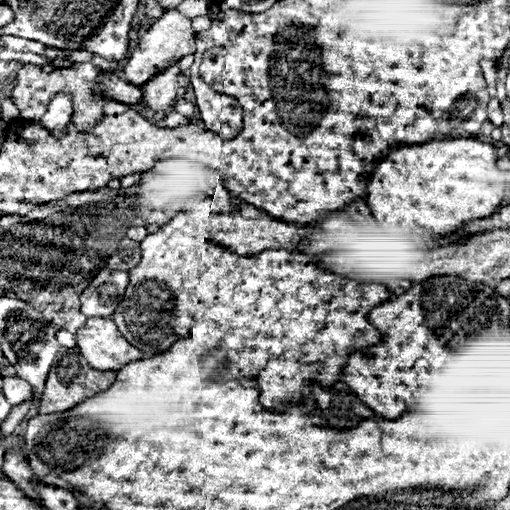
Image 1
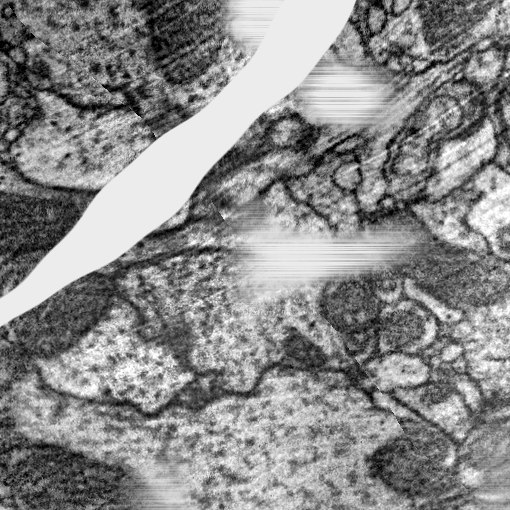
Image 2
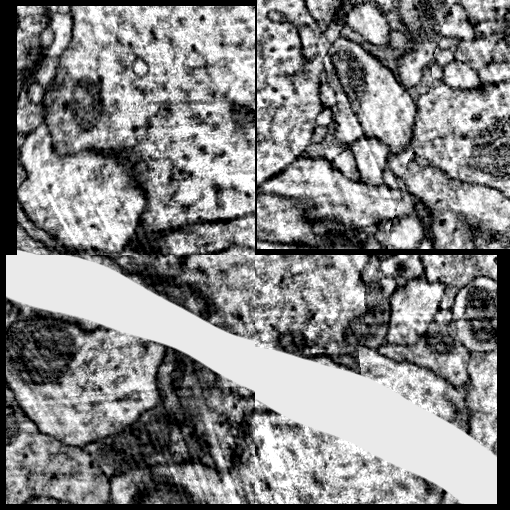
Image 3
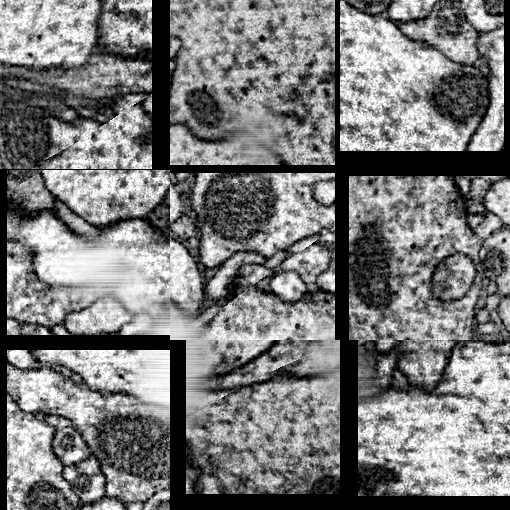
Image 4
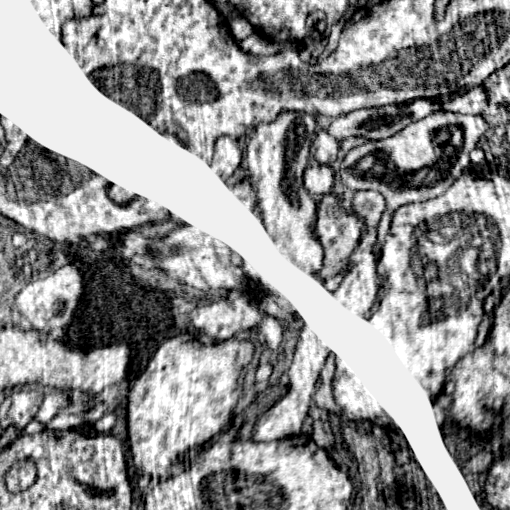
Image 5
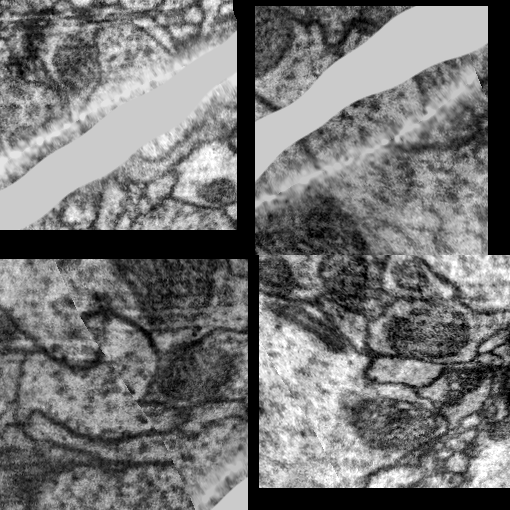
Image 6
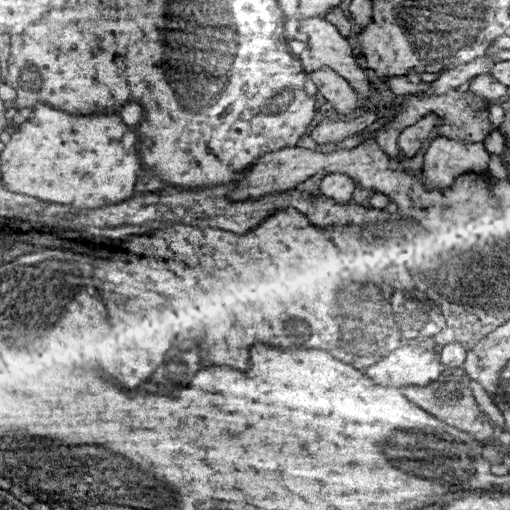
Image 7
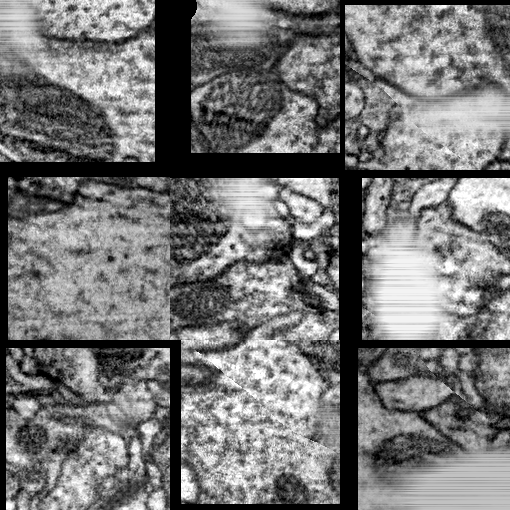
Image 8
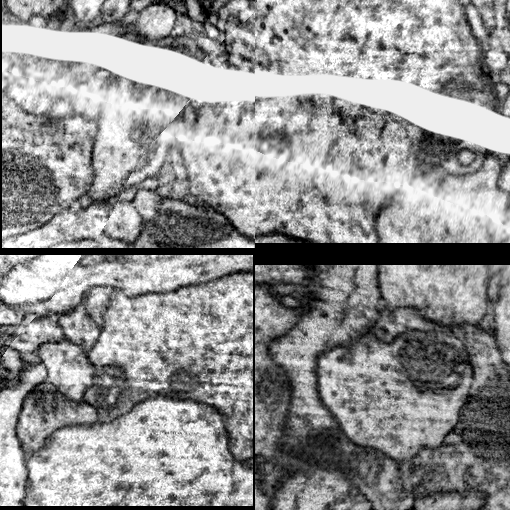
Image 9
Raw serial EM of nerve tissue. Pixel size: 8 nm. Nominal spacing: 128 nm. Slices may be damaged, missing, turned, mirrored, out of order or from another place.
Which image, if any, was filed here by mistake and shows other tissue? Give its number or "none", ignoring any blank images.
5

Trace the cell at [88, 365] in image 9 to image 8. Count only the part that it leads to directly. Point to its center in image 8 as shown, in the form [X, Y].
[422, 395]

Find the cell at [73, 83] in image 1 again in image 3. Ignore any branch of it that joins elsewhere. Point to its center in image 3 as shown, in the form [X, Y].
[479, 54]

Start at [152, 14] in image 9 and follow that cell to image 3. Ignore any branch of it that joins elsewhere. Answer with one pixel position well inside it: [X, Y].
[367, 19]

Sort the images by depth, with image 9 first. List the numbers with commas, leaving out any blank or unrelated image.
9, 3, 4, 1, 7, 2, 8, 6

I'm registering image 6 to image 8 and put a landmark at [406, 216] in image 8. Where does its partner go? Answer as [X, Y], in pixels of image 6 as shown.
[143, 195]

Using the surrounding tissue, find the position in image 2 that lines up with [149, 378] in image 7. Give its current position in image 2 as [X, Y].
[167, 408]

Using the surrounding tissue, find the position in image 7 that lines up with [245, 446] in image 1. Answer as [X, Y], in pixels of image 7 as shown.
[271, 421]

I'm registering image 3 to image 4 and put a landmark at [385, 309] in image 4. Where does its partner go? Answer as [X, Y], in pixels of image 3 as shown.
[246, 122]

